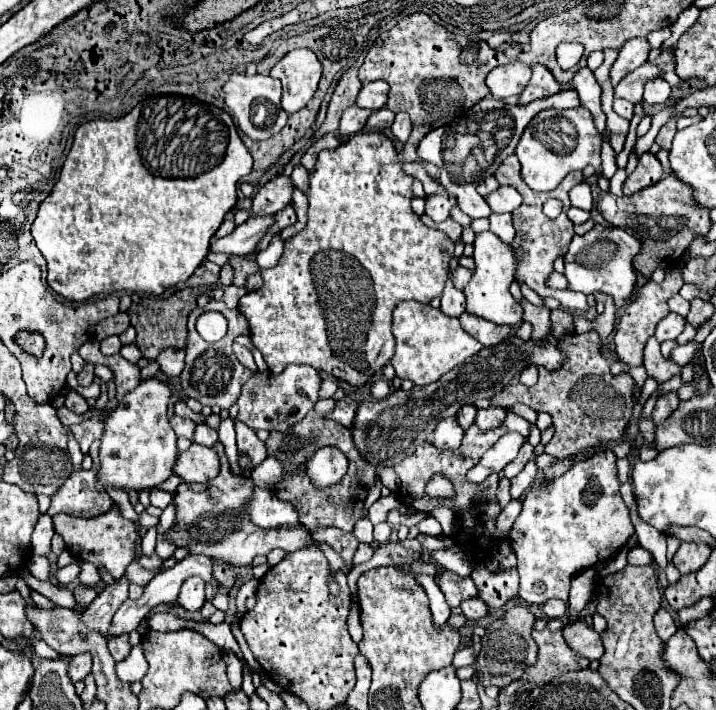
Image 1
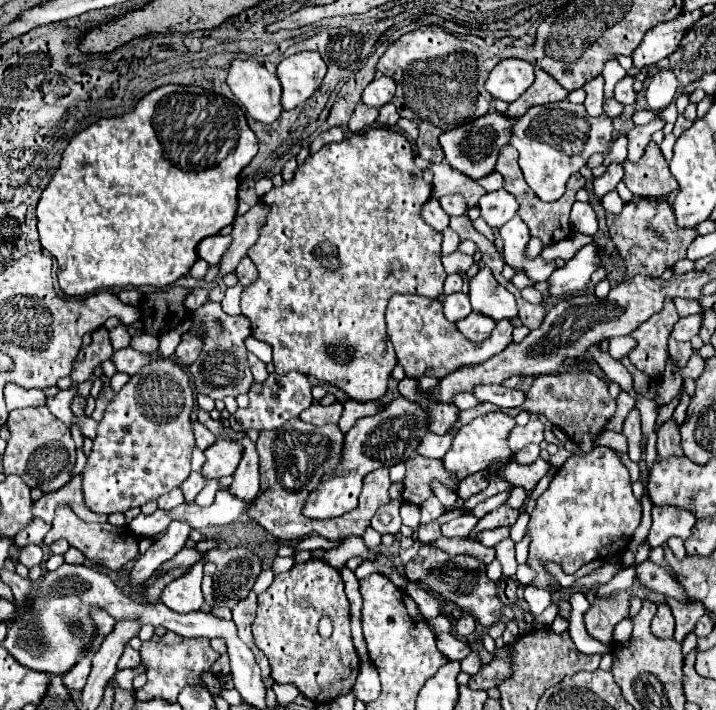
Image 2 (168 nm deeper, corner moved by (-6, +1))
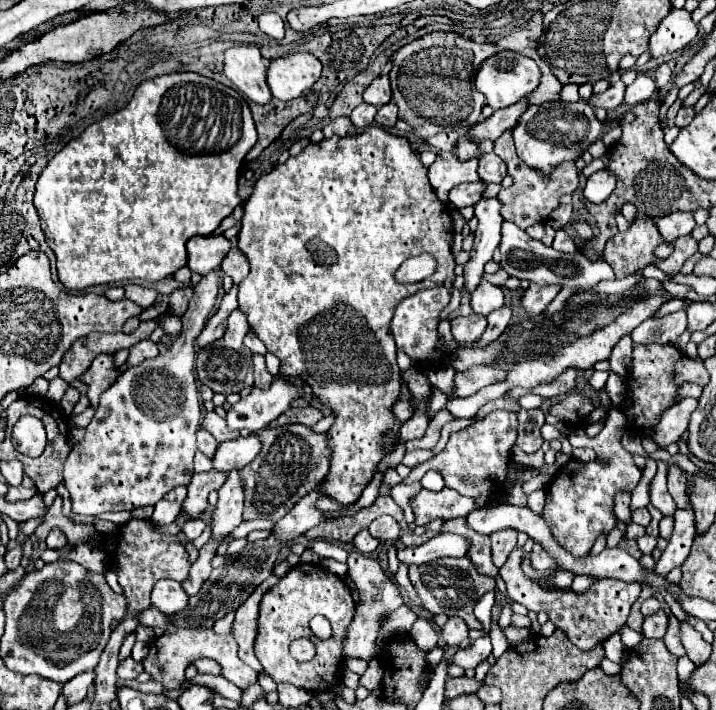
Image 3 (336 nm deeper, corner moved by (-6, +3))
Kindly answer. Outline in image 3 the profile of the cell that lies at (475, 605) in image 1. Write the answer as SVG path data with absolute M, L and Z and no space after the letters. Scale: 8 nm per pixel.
M450 617L446 621L446 625L440 629L440 633L442 633L442 639L446 645L458 645L462 639L468 637L468 627L466 627L464 619Z

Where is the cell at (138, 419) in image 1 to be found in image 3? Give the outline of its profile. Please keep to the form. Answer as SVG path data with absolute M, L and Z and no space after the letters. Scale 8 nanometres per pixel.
M210 271L200 283L194 287L194 295L190 299L188 311L182 315L182 333L178 341L164 353L154 359L146 359L140 365L128 367L114 385L110 385L100 399L94 419L86 427L82 443L72 447L66 463L64 463L64 487L68 489L72 511L76 515L100 515L104 511L122 511L136 509L146 505L156 505L170 489L178 485L188 485L192 479L192 459L196 453L196 431L200 427L200 397L196 389L194 377L194 361L196 361L196 337L204 329L206 317L214 307L218 293L218 275Z

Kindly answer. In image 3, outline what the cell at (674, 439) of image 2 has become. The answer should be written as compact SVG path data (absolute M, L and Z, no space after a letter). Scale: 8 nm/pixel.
M676 465L668 467L668 491L670 491L670 495L672 495L678 509L688 507L686 479L688 479L688 475L680 467L676 467Z

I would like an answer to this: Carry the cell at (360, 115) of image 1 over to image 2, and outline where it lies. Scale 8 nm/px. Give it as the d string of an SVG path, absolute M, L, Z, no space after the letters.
M360 103L360 105L354 109L348 127L350 127L352 133L358 133L358 131L362 131L362 129L366 129L366 127L372 127L372 125L376 123L376 117L378 117L378 109L366 107L364 103Z

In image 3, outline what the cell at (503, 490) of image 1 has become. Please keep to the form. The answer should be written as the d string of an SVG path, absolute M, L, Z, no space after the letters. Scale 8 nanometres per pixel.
M512 529L496 531L490 535L490 539L492 539L492 561L500 569L506 563L510 551L516 547L516 531Z

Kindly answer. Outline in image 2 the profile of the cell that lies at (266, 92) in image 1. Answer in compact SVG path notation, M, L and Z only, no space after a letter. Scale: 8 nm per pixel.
M236 59L228 71L228 87L240 99L250 117L270 125L282 115L282 85L256 59Z

